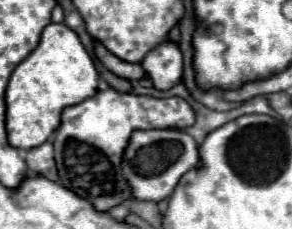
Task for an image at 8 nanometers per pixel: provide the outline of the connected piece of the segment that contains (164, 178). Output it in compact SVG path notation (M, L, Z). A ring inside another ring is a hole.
M151 129L133 131L129 145L123 153L121 169L123 177L131 187L131 195L139 201L163 201L167 199L183 173L199 167L199 151L191 135L177 129Z

